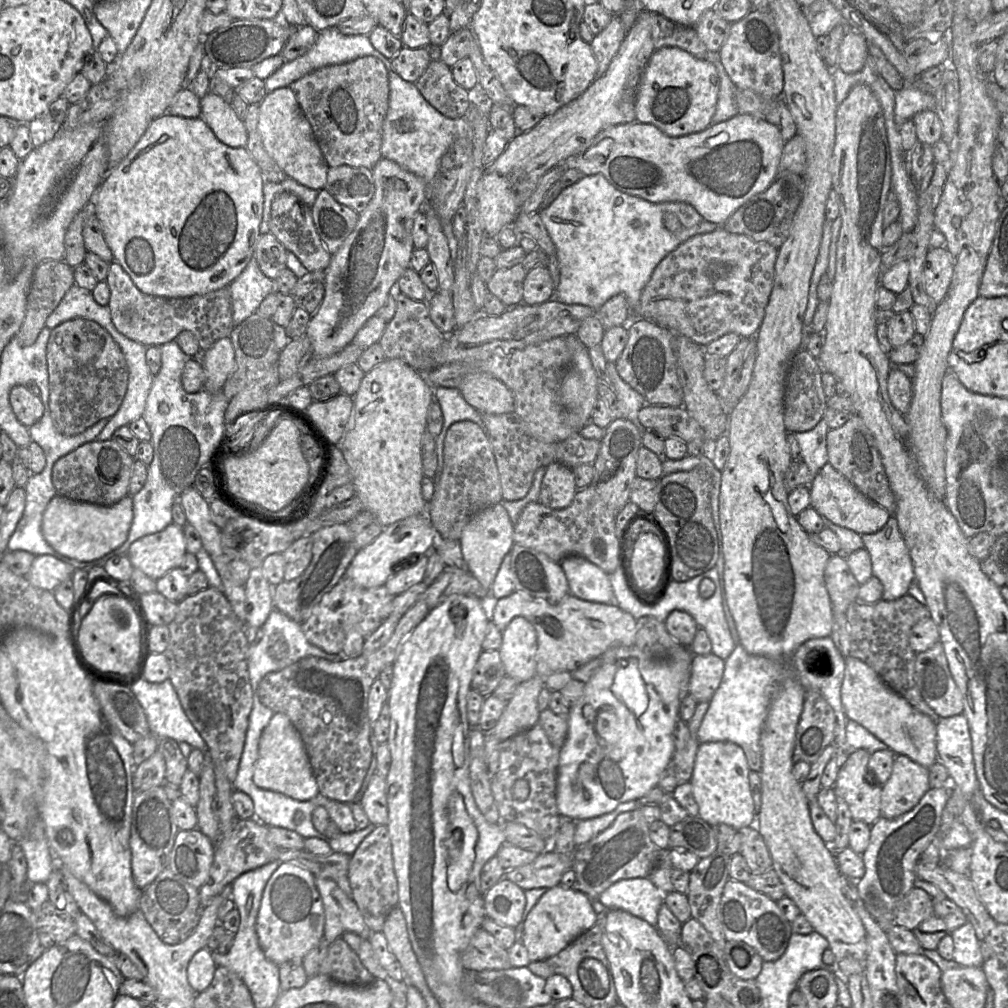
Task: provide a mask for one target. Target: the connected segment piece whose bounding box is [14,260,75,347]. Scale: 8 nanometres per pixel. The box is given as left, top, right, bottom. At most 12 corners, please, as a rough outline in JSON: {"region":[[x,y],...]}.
{"region":[[65,261],[37,265],[25,318],[14,336],[37,340],[48,316],[73,284]]}

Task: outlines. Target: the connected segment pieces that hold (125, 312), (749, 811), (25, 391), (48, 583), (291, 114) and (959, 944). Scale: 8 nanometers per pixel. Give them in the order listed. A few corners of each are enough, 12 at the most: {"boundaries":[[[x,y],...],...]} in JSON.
{"boundaries":[[[109,263],[116,329],[145,346],[183,331],[201,352],[235,327],[228,287],[186,298],[143,293]],[[700,743],[689,781],[698,816],[736,831],[756,816],[745,753]],[[25,385],[14,386],[9,401],[26,427],[44,414],[41,398]],[[43,554],[35,557],[26,578],[54,591],[71,578],[71,564]],[[289,87],[258,105],[258,131],[287,177],[323,189],[325,162]],[[973,925],[950,932],[953,959],[963,967],[982,967]]]}

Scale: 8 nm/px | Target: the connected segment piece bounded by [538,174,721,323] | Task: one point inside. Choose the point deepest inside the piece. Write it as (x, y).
(607, 242)

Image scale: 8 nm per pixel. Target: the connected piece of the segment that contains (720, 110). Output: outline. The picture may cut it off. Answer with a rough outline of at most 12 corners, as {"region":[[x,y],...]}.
{"region":[[718,52],[711,53],[720,79],[712,124],[738,115],[736,86]]}

